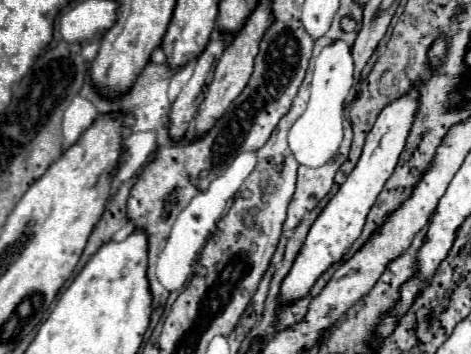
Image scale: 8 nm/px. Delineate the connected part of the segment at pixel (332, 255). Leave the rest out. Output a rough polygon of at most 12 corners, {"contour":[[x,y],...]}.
{"contour":[[417,89],[387,105],[315,219],[281,303],[305,297],[361,235],[397,165]]}

